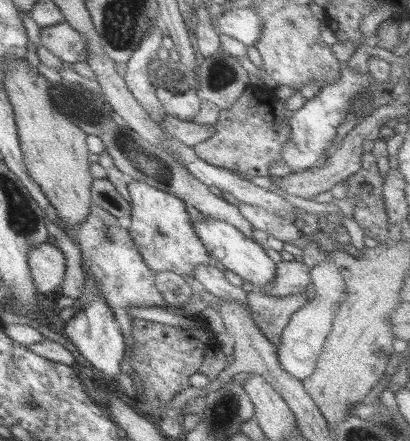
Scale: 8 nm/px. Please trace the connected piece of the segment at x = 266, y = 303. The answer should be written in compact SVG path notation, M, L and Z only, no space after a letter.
M310 289L282 297L274 297L262 294L260 291L250 290L246 294L247 312L260 333L274 347L278 347L281 331L293 311L302 307L312 296Z

